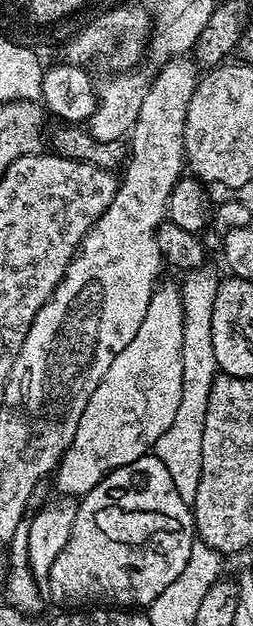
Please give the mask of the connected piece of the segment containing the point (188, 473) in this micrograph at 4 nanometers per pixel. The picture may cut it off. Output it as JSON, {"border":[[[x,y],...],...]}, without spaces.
{"border":[[[208,269],[189,271],[182,276],[183,283],[179,287],[181,301],[184,303],[184,337],[181,346],[181,401],[178,402],[177,413],[169,429],[158,437],[153,454],[169,469],[169,477],[173,477],[173,485],[177,485],[177,493],[185,500],[194,500],[197,487],[201,485],[201,433],[205,433],[205,409],[209,409],[209,393],[213,389],[215,376],[220,374],[217,357],[213,357],[213,301],[217,298],[220,280]]]}

